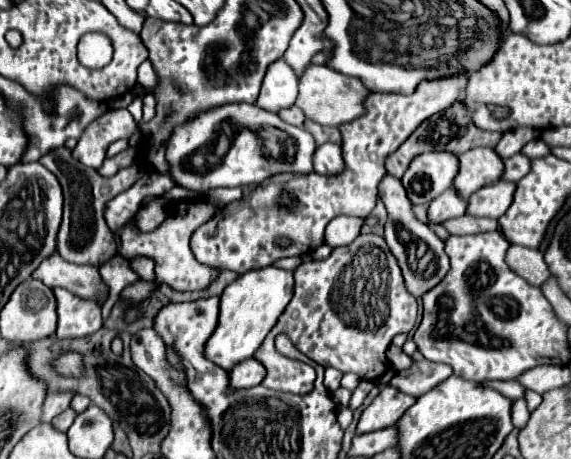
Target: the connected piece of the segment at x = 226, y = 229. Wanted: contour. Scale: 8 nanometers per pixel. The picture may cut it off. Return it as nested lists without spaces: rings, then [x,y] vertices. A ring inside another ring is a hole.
[[[458,75],[458,79],[438,79],[438,81],[426,81],[420,83],[418,89],[412,95],[386,95],[386,93],[370,93],[364,99],[366,113],[356,117],[354,121],[348,121],[340,125],[342,133],[342,157],[344,157],[344,171],[338,175],[320,175],[320,173],[278,173],[260,183],[250,195],[244,195],[238,201],[228,203],[222,207],[212,219],[202,223],[190,239],[190,249],[194,257],[214,269],[230,269],[238,275],[272,265],[280,257],[292,257],[292,255],[304,255],[312,253],[318,245],[324,243],[324,229],[326,225],[338,217],[368,217],[376,205],[378,199],[378,183],[386,175],[384,161],[390,153],[394,153],[408,137],[410,133],[430,115],[444,111],[460,97],[460,91],[464,91],[468,83],[468,75]],[[278,239],[290,239],[288,247],[280,247]]]

